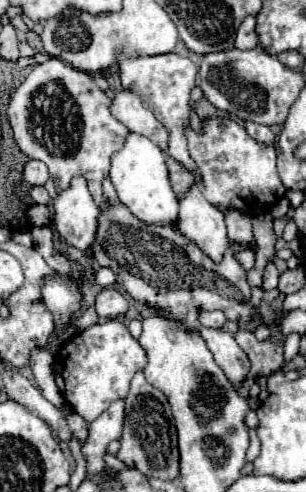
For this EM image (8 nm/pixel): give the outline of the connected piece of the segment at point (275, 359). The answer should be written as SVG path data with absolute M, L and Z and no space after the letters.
M244 329L236 331L234 339L250 359L250 371L246 379L270 375L272 371L284 365L284 343L282 341L276 341L272 337L266 341L258 341L252 331L244 331Z

